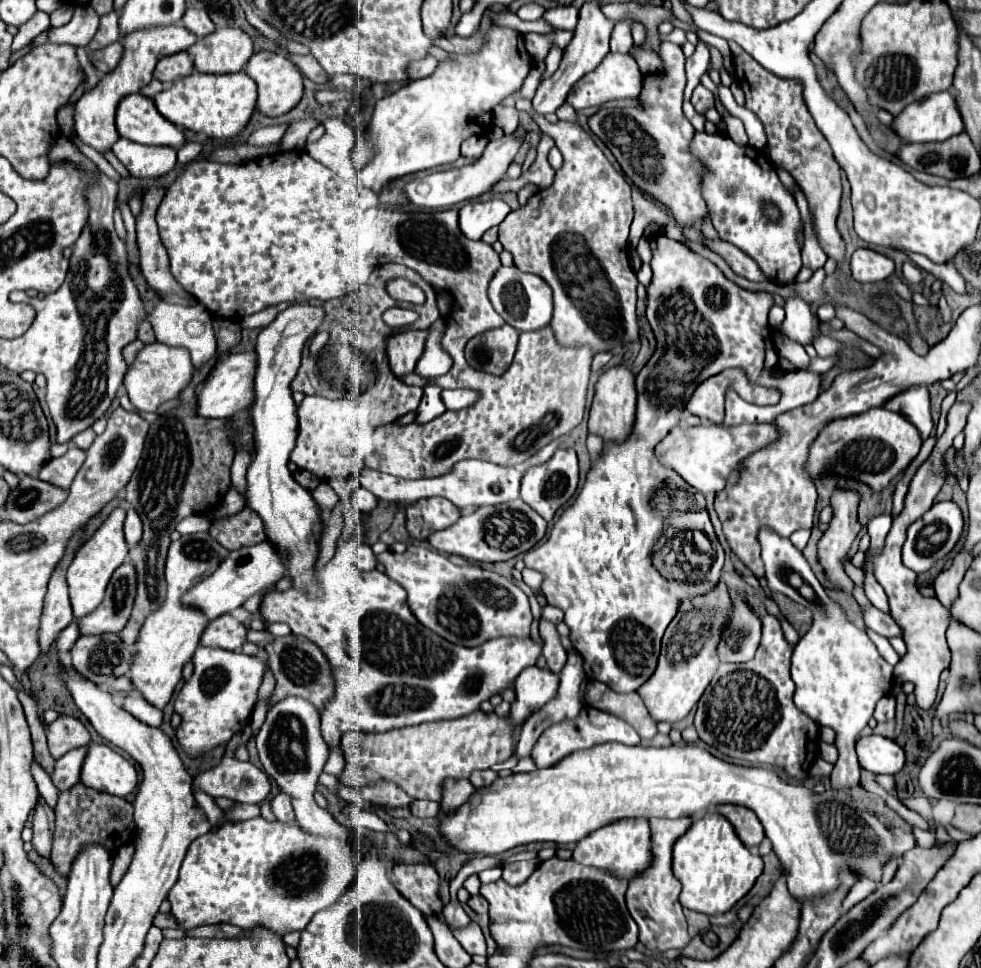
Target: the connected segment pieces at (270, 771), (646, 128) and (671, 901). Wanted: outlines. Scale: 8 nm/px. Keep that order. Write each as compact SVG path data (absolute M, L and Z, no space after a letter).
M288 696L282 702L276 702L256 736L256 748L264 772L276 780L286 796L290 796L296 812L296 822L302 826L302 830L318 836L334 836L340 840L350 840L354 836L346 826L338 824L330 812L318 808L314 802L318 776L322 774L322 768L328 760L328 746L322 742L320 734L320 712L308 700Z
M664 42L658 52L662 68L656 74L644 74L642 92L638 96L640 104L630 108L600 108L594 116L588 118L590 130L610 148L624 174L644 192L652 194L662 202L678 226L698 224L708 216L706 202L700 194L700 176L702 164L694 160L688 150L690 140L694 138L694 128L682 112L682 92L686 86L684 62L686 56L678 44Z
M692 816L668 820L668 818L650 818L650 832L652 832L652 862L650 868L636 874L636 878L630 880L628 892L626 892L626 906L632 914L634 922L640 928L640 942L654 950L654 952L666 952L670 948L684 950L690 944L690 936L686 930L686 918L683 907L678 902L680 896L680 882L674 878L672 871L672 849L674 842L686 834L686 830L692 824Z

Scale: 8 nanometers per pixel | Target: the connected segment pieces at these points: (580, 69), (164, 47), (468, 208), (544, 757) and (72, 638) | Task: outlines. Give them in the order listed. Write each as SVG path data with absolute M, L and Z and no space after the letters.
M584 4L584 6L580 8L578 26L576 26L576 30L574 30L574 38L572 38L572 42L564 48L564 58L562 58L562 62L560 62L560 68L554 72L552 78L544 80L544 82L538 86L538 90L536 90L536 96L534 96L534 100L532 100L532 106L534 106L536 112L540 112L540 114L556 112L556 108L564 104L564 100L566 100L570 88L574 86L574 82L576 82L578 78L582 78L586 72L594 70L594 68L602 62L602 58L610 52L608 40L610 40L610 34L612 34L614 24L616 24L614 20L608 20L608 18L600 12L598 4Z
M182 24L152 26L152 28L134 30L134 32L126 34L122 38L124 54L122 54L122 60L118 62L116 70L104 74L104 78L100 78L96 88L92 88L86 94L82 94L82 98L74 106L74 122L76 122L76 132L78 132L80 140L84 144L96 148L98 152L110 150L112 144L120 138L118 132L116 132L116 124L114 124L118 102L124 96L128 96L128 94L140 92L140 88L146 86L152 80L154 66L158 64L160 58L176 54L176 52L182 52L182 50L186 50L194 42L196 42L196 36L190 34Z
M488 200L488 202L468 202L460 208L460 230L470 240L480 240L482 234L510 214L510 206L504 200Z
M585 691L584 704L582 706L579 715L576 716L574 720L565 720L561 723L553 724L552 726L550 726L550 728L546 728L546 730L544 730L544 734L542 734L542 738L538 738L538 742L536 742L536 746L532 748L532 754L530 754L530 758L534 760L534 764L536 764L536 768L550 768L550 766L554 766L556 762L560 762L562 758L570 755L571 753L577 750L588 749L590 748L590 746L596 746L596 744L604 744L604 742L620 742L620 744L626 744L626 746L638 746L638 744L640 744L640 736L638 736L638 734L636 734L636 730L634 730L634 728L632 728L630 724L626 724L624 720L620 720L620 718L616 718L616 716L612 716L612 714L608 714L608 712L604 712L604 710L600 710L600 708L594 708L594 706L588 706L588 704L586 704L586 691Z
M74 622L66 628L66 630L62 630L62 634L60 634L60 638L56 640L56 652L58 654L62 654L62 652L68 652L72 646L74 646L74 642L76 642L76 638L78 638L80 634L78 634L78 628L74 626Z

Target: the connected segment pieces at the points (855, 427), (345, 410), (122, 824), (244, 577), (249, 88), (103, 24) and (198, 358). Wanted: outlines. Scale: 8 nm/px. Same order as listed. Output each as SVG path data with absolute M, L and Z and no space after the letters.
M872 408L868 412L830 422L810 446L806 470L812 478L828 474L832 470L842 476L858 478L874 490L882 490L898 472L904 472L908 468L908 464L916 458L920 446L922 436L918 428L912 426L902 414L888 412L886 408Z
M304 396L304 400L296 408L296 416L298 416L298 436L290 460L298 468L314 472L320 480L330 480L336 476L352 476L364 468L366 440L368 440L364 402L350 398L326 400L322 396Z
M76 784L72 790L60 792L58 806L56 806L56 830L54 830L54 846L52 846L52 864L58 874L68 876L70 866L86 844L100 844L112 856L116 850L132 840L136 834L134 818L132 818L132 804L124 798L102 794L90 790L82 784Z
M262 542L258 546L248 546L246 550L230 552L230 556L222 560L220 566L208 578L204 578L186 594L182 594L182 604L202 612L208 620L214 620L222 614L236 610L246 602L246 598L254 596L262 588L276 584L278 580L282 580L282 560L278 558L278 550L274 550L270 542Z
M192 72L190 76L178 78L162 92L154 96L158 112L168 118L172 124L202 132L212 138L230 138L236 136L250 120L256 108L256 82L246 72L234 74L202 74Z
M106 14L100 18L100 28L96 32L96 36L92 38L92 42L88 44L88 50L96 50L102 46L108 46L112 42L120 40L120 28L118 28L118 14Z
M160 300L154 308L148 310L148 322L154 328L158 342L188 348L188 352L192 356L192 364L196 368L202 368L202 364L208 362L216 352L216 338L212 332L212 316L200 304L182 306L182 304L170 304L170 302Z

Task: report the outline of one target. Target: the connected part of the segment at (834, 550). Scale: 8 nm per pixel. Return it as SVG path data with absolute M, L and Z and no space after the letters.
M836 488L830 496L830 506L832 520L818 542L820 564L832 584L840 586L846 592L852 592L854 582L846 576L842 558L848 558L848 550L862 528L856 518L856 490Z

